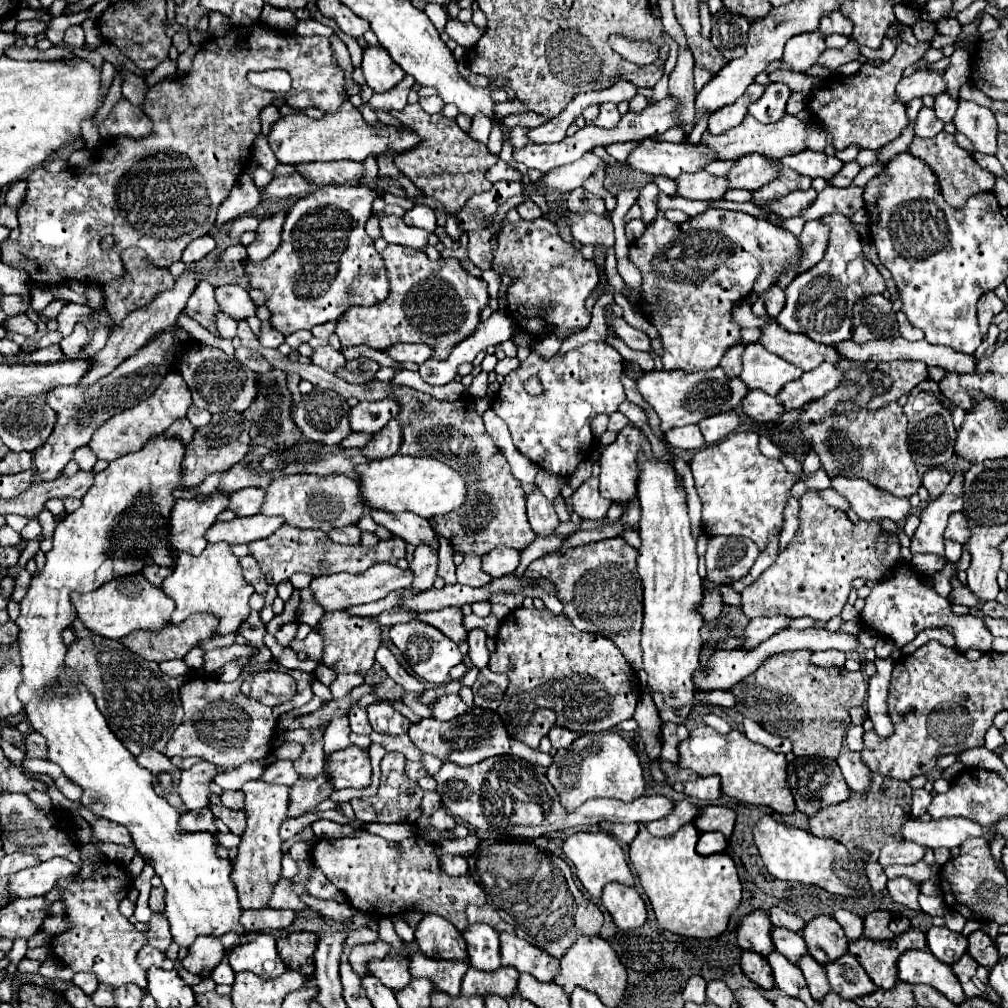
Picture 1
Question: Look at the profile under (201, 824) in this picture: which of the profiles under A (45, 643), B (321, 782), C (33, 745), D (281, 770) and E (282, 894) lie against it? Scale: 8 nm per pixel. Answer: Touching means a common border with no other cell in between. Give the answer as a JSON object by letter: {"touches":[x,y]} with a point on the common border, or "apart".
{"A":{"touches":[191,832]},"B":"apart","C":"apart","D":"apart","E":"apart"}

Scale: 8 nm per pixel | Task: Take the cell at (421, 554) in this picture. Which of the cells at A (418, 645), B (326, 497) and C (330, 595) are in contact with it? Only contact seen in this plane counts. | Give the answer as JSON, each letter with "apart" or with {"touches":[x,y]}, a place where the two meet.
{"A":"apart","B":"apart","C":{"touches":[412,577]}}

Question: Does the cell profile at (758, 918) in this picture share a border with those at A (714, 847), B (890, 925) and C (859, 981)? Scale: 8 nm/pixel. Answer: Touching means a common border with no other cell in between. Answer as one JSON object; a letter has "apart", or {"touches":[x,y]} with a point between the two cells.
{"A":"apart","B":"apart","C":"apart"}

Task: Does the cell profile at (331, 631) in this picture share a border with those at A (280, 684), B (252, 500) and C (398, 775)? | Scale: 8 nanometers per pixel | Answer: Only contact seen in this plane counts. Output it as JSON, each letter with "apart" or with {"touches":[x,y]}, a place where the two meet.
{"A":"apart","B":"apart","C":"apart"}

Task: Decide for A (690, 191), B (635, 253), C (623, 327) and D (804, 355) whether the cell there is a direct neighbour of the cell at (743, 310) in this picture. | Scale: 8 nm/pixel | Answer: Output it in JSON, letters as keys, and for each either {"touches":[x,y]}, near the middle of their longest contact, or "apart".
{"A":"apart","B":{"touches":[733,317]},"C":"apart","D":{"touches":[768,324]}}

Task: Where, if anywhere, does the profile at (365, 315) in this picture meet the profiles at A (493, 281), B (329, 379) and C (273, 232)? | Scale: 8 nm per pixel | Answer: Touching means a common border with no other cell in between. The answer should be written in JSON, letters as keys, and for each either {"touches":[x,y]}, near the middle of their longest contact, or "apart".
{"A":{"touches":[486,286]},"B":"apart","C":"apart"}

